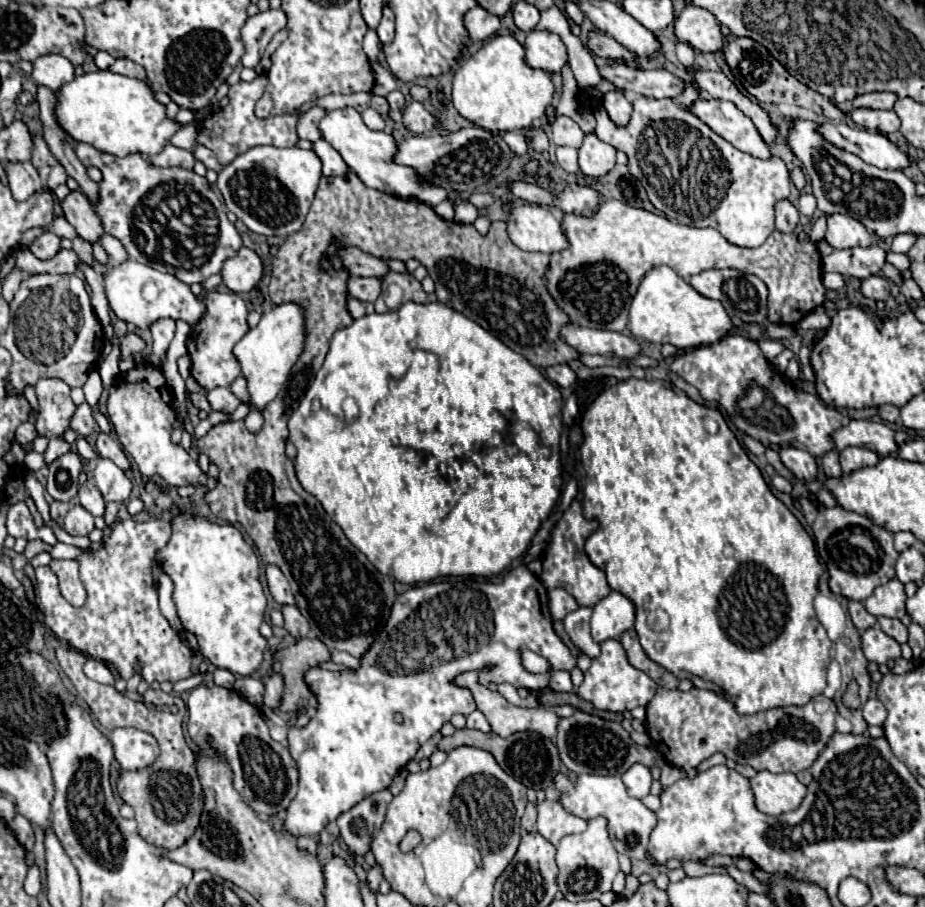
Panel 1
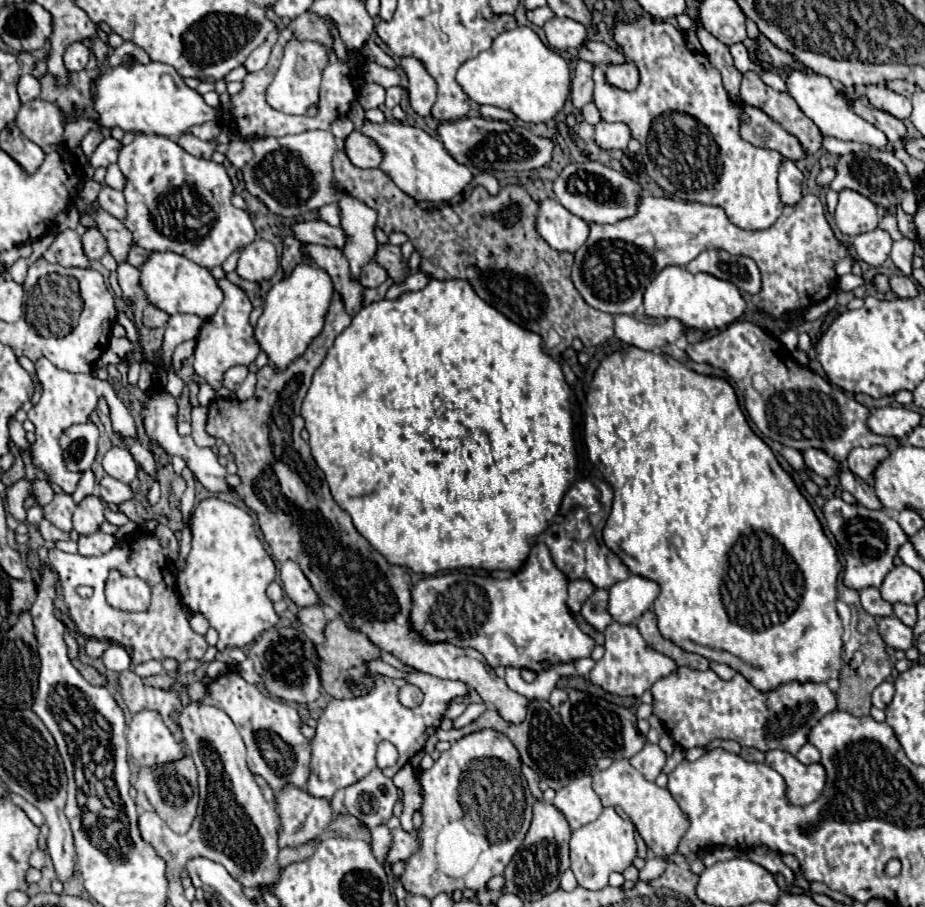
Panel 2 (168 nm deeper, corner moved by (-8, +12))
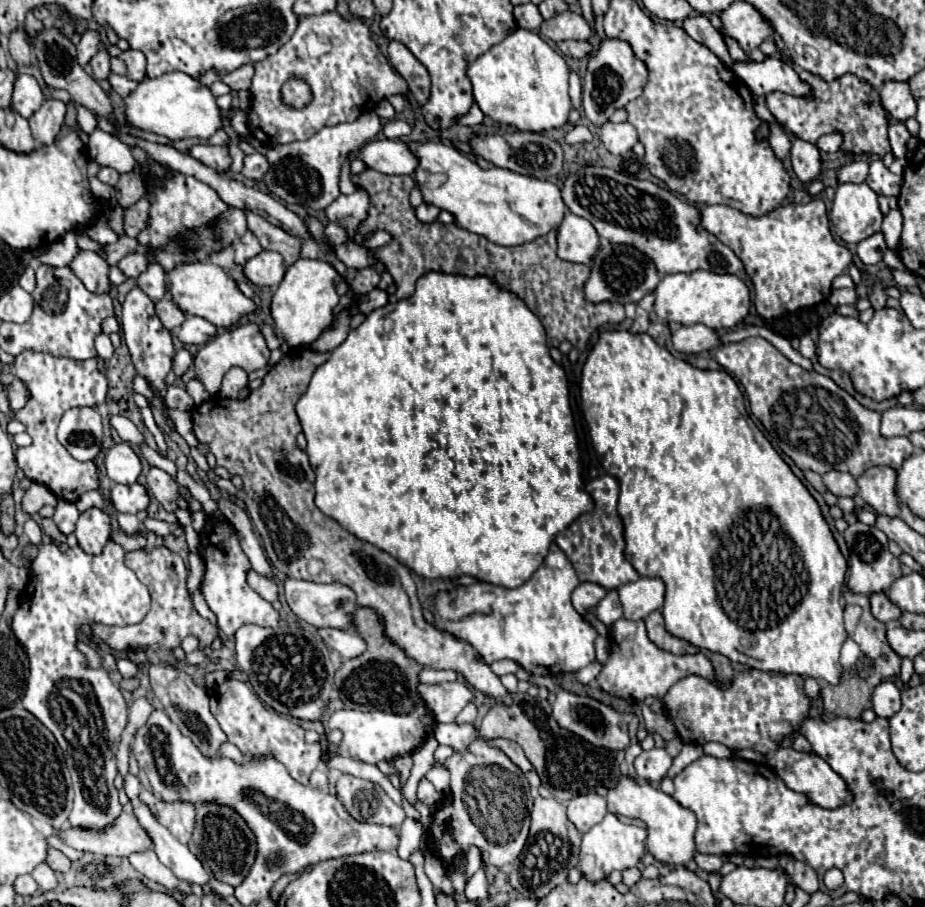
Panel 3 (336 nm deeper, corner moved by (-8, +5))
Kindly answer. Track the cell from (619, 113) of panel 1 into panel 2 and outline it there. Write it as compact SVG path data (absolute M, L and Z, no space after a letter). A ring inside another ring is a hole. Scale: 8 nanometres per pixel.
M633 62L623 64L607 64L605 66L605 80L609 84L615 84L621 90L635 90L639 84L639 70Z

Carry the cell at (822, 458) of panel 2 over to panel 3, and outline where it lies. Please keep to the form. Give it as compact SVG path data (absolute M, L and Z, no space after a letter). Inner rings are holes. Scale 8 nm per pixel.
M829 471L823 473L823 485L827 487L827 491L831 491L833 495L843 495L843 497L853 497L857 495L859 487L853 479L851 473L841 473L841 471Z

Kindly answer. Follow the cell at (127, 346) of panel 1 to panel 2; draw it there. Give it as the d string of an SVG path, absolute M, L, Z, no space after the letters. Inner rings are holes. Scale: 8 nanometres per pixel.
M147 304L145 310L143 310L143 324L149 326L149 328L159 328L159 326L165 326L169 320L169 314L159 310L157 306L153 304Z

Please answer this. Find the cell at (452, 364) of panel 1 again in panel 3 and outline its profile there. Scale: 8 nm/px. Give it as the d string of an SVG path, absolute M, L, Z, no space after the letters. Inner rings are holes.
M431 271L431 273L423 275L417 281L415 293L411 297L407 297L407 299L403 299L399 303L385 305L385 307L379 307L379 309L371 311L367 315L367 319L357 329L351 329L351 333L347 335L347 339L337 349L331 351L327 363L323 367L319 367L319 371L315 371L307 393L297 403L297 417L299 417L299 421L303 425L303 433L307 437L307 455L309 455L309 461L311 461L315 473L317 473L317 481L315 481L315 491L317 491L315 493L315 505L327 517L335 519L343 529L351 531L357 539L379 547L381 551L389 553L399 563L403 563L405 567L409 567L411 571L415 571L417 575L425 577L425 579L439 579L439 577L443 577L443 579L455 579L459 575L471 575L471 577L477 577L481 581L487 581L487 583L493 583L493 585L499 585L499 587L521 587L537 571L539 563L543 563L543 559L547 555L547 549L551 545L551 541L555 539L555 535L559 531L567 529L581 513L587 513L593 507L593 499L591 499L589 493L585 493L585 487L583 487L583 481L581 481L581 461L579 461L579 449L577 449L577 435L575 435L575 425L573 425L573 413L571 413L571 405L569 405L569 387L567 387L565 371L549 355L547 337L545 337L545 331L543 331L541 321L527 309L527 305L519 297L515 297L509 291L499 289L487 277L473 277L471 279L471 277L463 277L463 275L447 275L447 273L435 273L435 271Z

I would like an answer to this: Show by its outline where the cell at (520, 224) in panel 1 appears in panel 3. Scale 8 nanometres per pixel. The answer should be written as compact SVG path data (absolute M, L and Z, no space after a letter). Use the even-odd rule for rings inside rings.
M565 213L557 227L557 255L571 263L589 263L599 249L599 235L593 225L573 213Z

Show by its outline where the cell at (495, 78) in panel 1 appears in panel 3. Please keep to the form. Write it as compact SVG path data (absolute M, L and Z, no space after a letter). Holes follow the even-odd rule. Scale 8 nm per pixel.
M515 29L501 43L471 63L467 77L473 85L473 97L479 109L499 123L535 133L551 131L567 123L571 111L567 93L569 67L565 59L553 51L535 31Z

